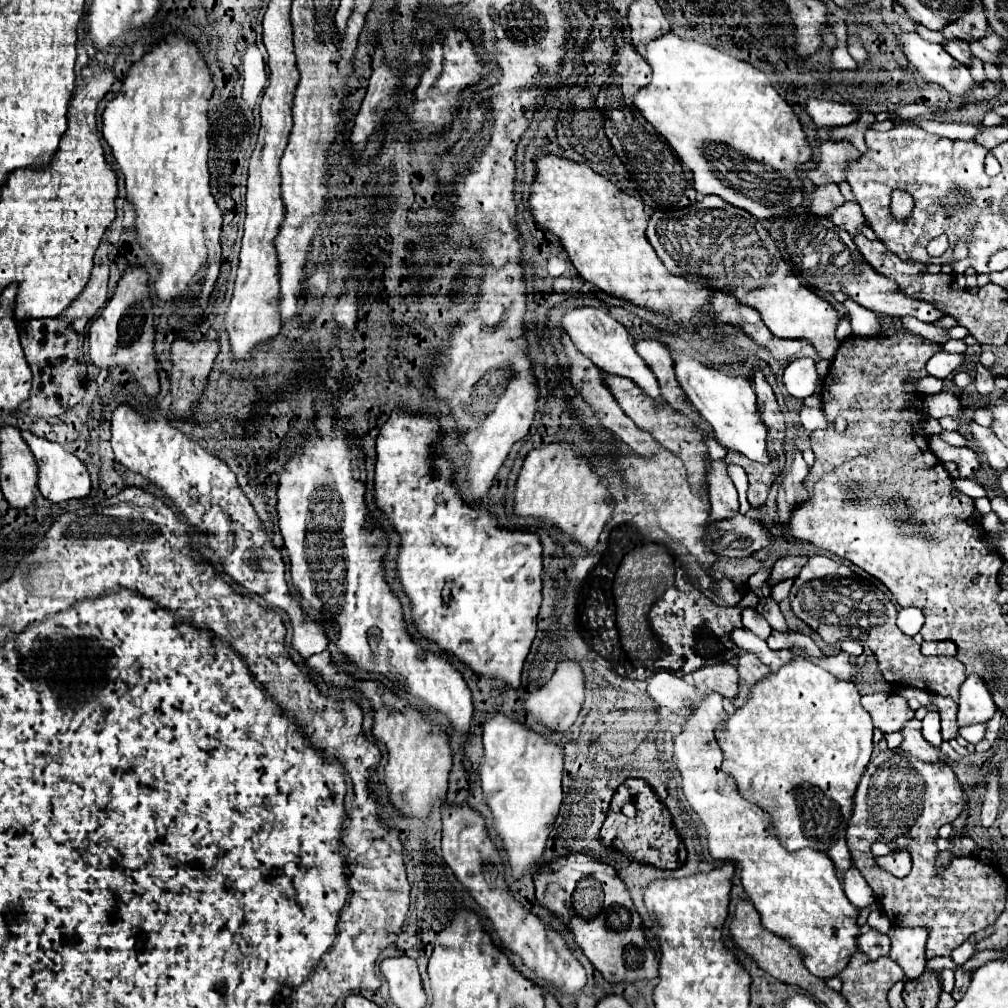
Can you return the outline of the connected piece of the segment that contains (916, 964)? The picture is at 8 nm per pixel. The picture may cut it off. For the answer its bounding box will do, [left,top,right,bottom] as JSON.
[887,926,927,980]

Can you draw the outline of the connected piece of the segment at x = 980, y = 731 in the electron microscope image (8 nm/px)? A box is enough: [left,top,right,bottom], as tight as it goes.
[959,724,987,744]

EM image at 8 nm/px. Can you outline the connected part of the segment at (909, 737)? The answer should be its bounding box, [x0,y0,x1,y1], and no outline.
[901,720,939,762]

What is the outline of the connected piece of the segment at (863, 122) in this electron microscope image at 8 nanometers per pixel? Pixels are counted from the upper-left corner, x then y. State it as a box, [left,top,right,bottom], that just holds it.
[831,112,877,152]

